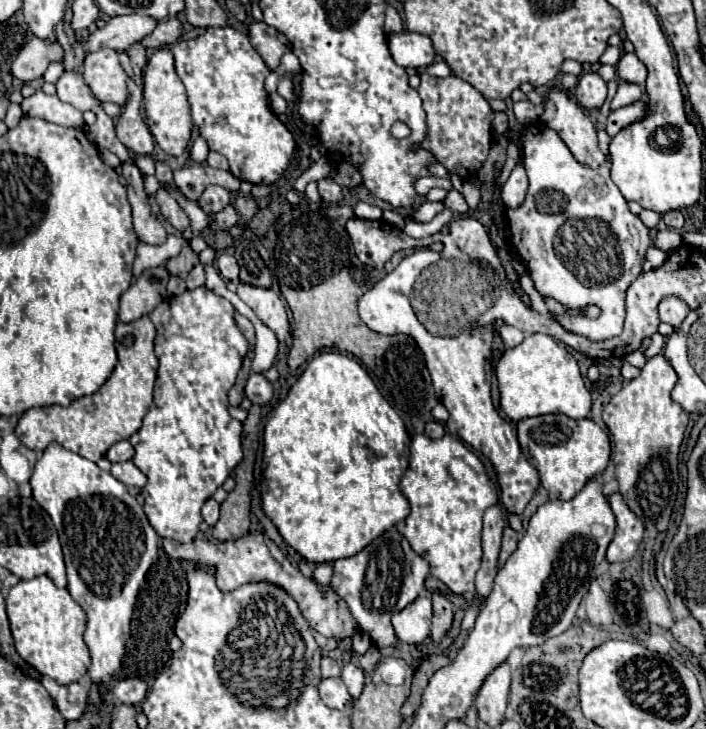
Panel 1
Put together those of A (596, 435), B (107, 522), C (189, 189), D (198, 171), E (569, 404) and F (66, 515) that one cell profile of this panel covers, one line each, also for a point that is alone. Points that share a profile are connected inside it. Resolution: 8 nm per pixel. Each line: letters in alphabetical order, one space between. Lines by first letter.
A
B F
C D
E

